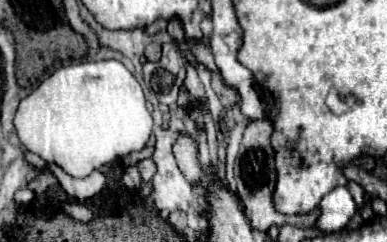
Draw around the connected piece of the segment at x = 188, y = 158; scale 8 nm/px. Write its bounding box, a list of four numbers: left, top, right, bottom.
[174,136,204,184]

